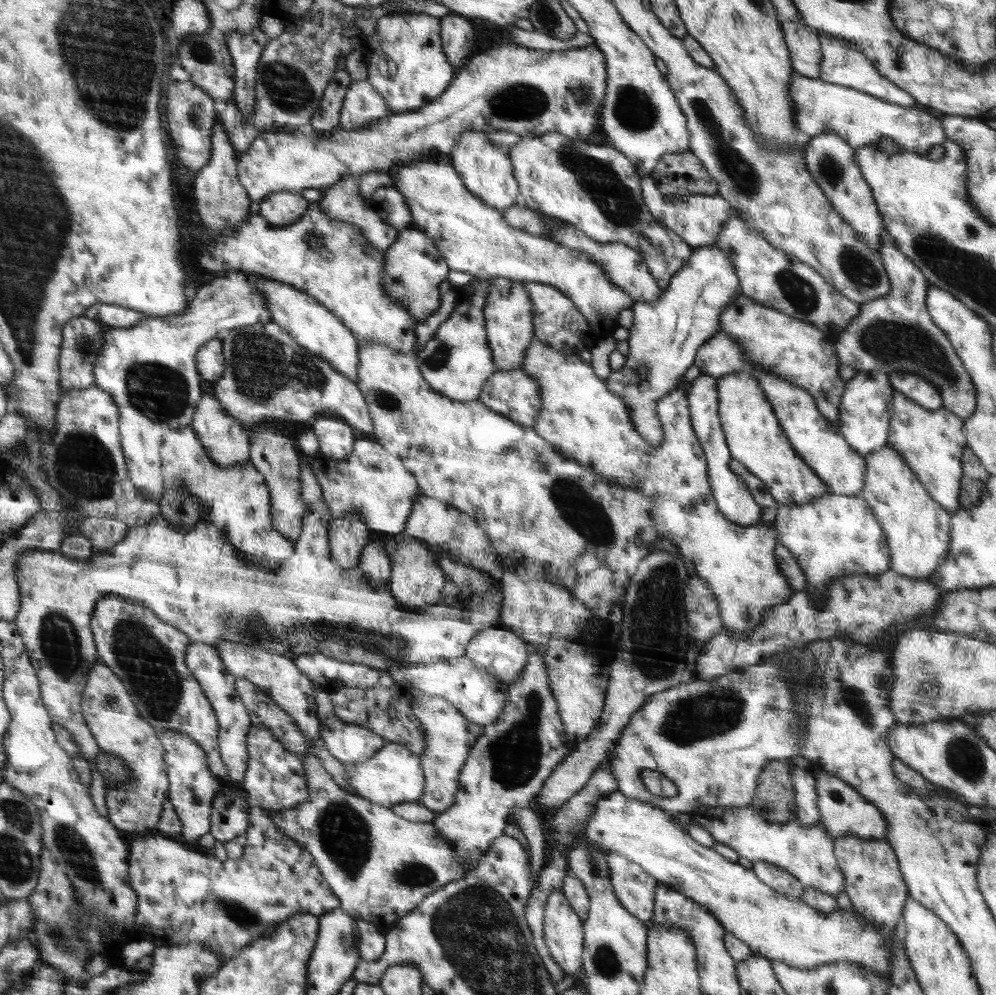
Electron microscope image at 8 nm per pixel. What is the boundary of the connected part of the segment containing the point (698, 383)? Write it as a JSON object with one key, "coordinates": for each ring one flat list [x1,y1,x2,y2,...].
{"coordinates":[[708,374,698,376,691,384,688,401,693,428,705,454,708,482,718,510,732,523,744,526,758,524,758,521,761,520,761,508,758,508,753,493,747,491,744,481,730,469,732,455,718,412,718,377]]}

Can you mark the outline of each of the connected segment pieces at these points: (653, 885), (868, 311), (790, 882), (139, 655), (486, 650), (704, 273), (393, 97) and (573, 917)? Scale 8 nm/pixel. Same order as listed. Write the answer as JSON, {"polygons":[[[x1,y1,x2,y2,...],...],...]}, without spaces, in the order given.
{"polygons":[[[616,851,608,852,607,856,618,900,641,921,649,922,656,910,656,892,660,882]],[[883,231,881,235,880,248,878,249,890,279,890,293,879,299,869,300,861,303,861,312,858,318,852,320,852,324,845,331,834,337,834,350,837,352,841,364,853,366,858,373,868,371,880,372,912,372,932,383,934,389,942,397,943,407,950,412,960,416,964,421,974,414,976,408,976,390,971,377,964,368,961,358,956,354,954,347,948,340,947,334,934,325,928,309,926,309,926,295,929,284,926,277,920,273,918,266,910,261,906,255,896,247,893,236]],[[756,861,753,865,752,870,758,880,770,885,770,888,773,888,778,893,801,900,806,886,796,877,790,875,786,869,779,868,766,861]],[[120,596,102,598,96,604,92,614,92,631,98,660,123,682,140,715,159,735,176,730,194,738,205,749,212,773,224,782,227,772,220,754,220,726,216,710,185,663,187,648,192,644,189,636,160,620,140,602]],[[500,626,479,632,465,650,468,658,506,684,519,678,530,653,531,646,527,641,510,629,500,630]],[[716,246,694,248,689,263,682,267,663,290,660,298,654,302,634,302,630,308,634,313,634,324,629,329,629,353,622,368,613,371,605,379,606,385,614,394,624,396,629,403,629,412,632,412,633,423,641,436,653,446,660,446,664,439,664,427,657,415,657,402,677,389,678,380,695,364,697,352,709,339,714,338,720,327,720,314,742,295,740,281,736,277,736,270,730,257,726,257,724,250]],[[404,12,383,16,377,22,377,30,369,39,373,53,368,60,367,81,383,97,396,113,416,111,440,98,456,76,456,70,448,60,441,41,441,19,424,13]],[[555,890,548,897,543,937,562,972,576,975,584,966,584,921,572,910,562,890]]]}

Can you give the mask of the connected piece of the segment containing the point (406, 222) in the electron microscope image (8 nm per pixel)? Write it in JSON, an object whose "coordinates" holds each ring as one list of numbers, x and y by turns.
{"coordinates":[[394,186,377,188,371,198,373,209,376,210,380,218,386,220,398,232,412,225,413,217,408,200]]}

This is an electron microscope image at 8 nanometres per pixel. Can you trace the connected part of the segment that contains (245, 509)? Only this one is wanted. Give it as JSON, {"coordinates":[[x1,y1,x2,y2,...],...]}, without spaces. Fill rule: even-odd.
{"coordinates":[[190,427,170,431,164,438,160,453,164,488,186,488,194,496,197,496,202,504,200,522,209,522,218,526,218,529,226,530,229,540,245,553,245,560,248,560,250,564,264,564,266,568,274,569,279,568,286,559,290,558,295,547,294,542,273,528,270,518,272,491,270,491,263,473,254,468,252,462,222,468,209,456,204,443,197,436,196,431]]}

